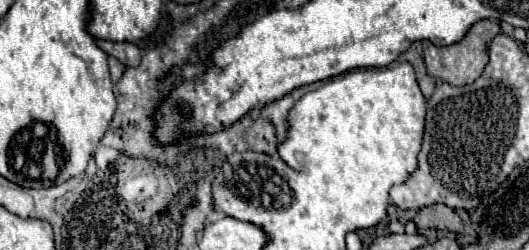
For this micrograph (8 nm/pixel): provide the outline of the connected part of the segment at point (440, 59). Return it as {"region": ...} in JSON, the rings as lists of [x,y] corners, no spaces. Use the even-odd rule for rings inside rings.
{"region":[[[481,19],[471,25],[467,35],[459,43],[453,43],[449,47],[437,47],[429,41],[423,41],[423,57],[427,65],[427,75],[431,75],[435,81],[441,79],[443,83],[449,83],[449,85],[467,85],[475,81],[483,73],[483,67],[487,65],[487,45],[489,45],[489,37],[493,37],[489,29],[501,29],[501,27],[497,21]]]}

